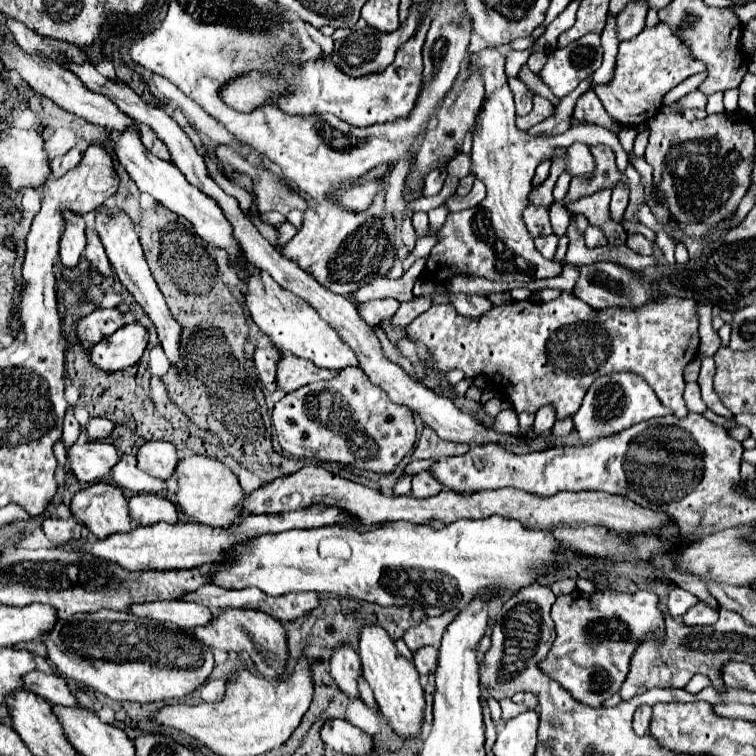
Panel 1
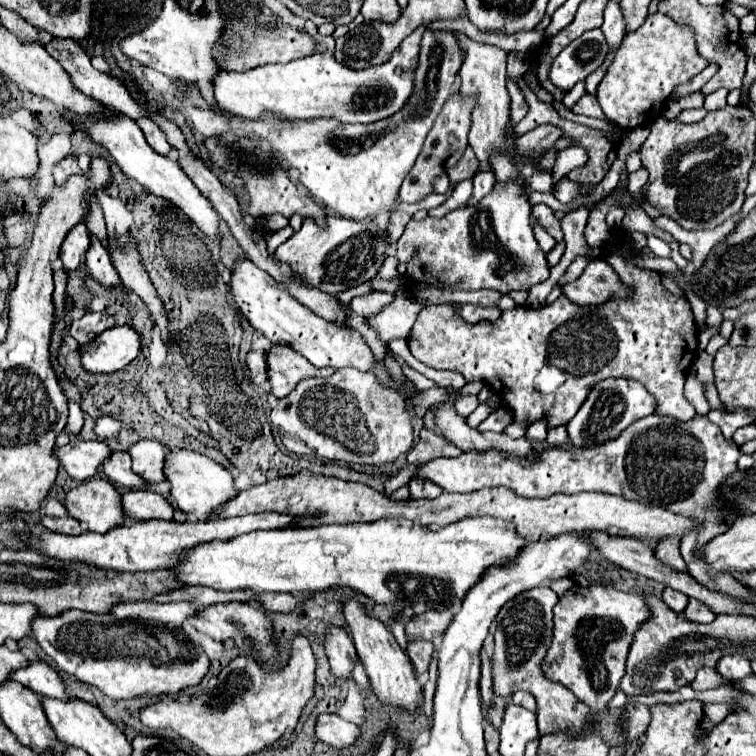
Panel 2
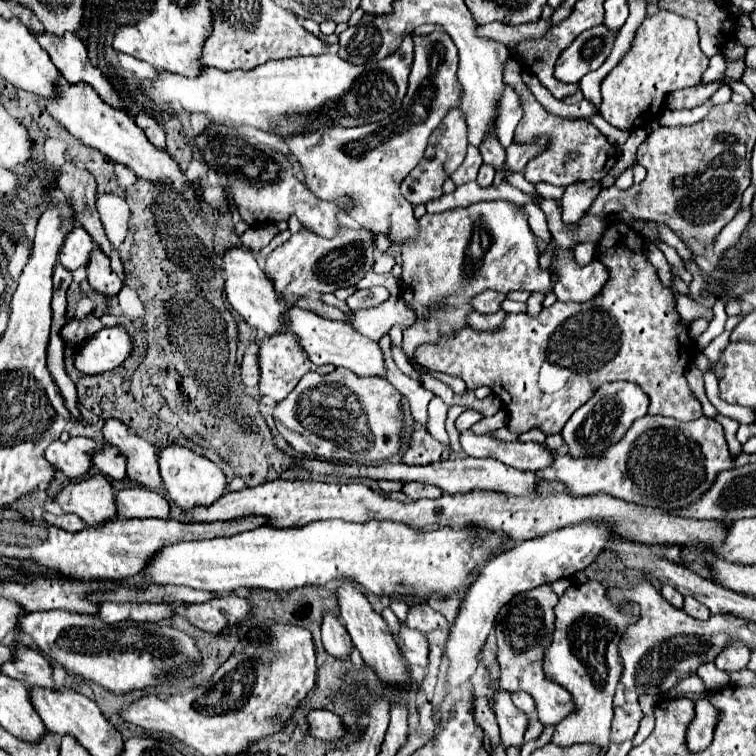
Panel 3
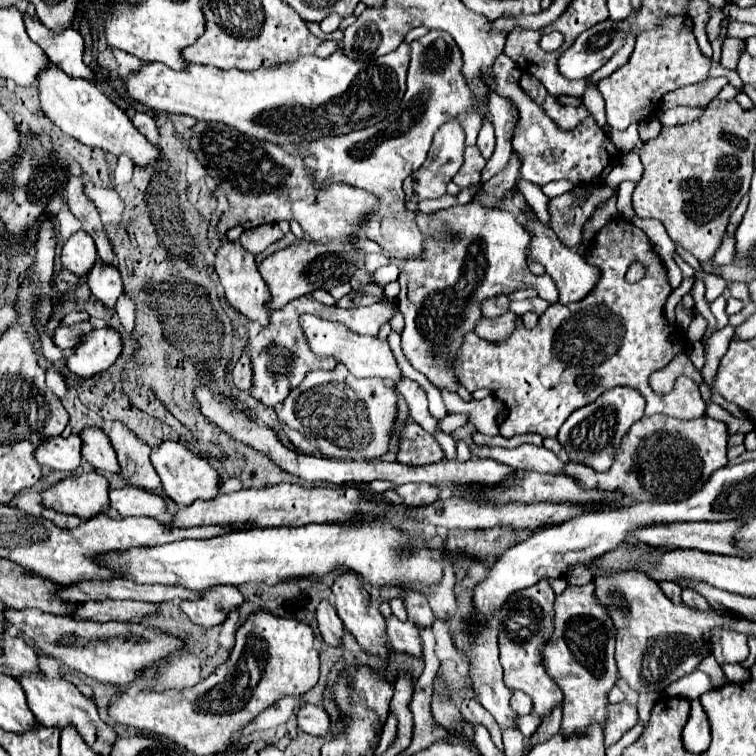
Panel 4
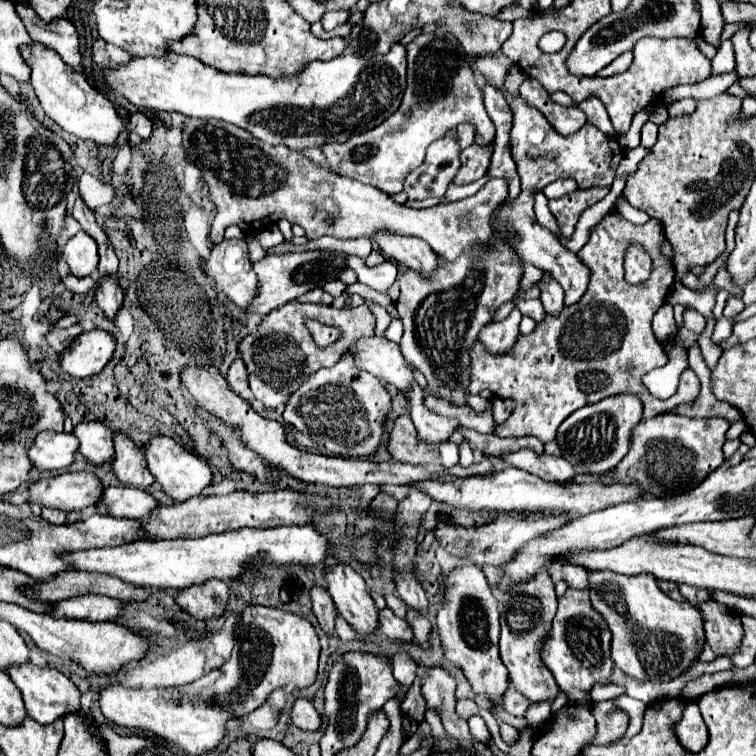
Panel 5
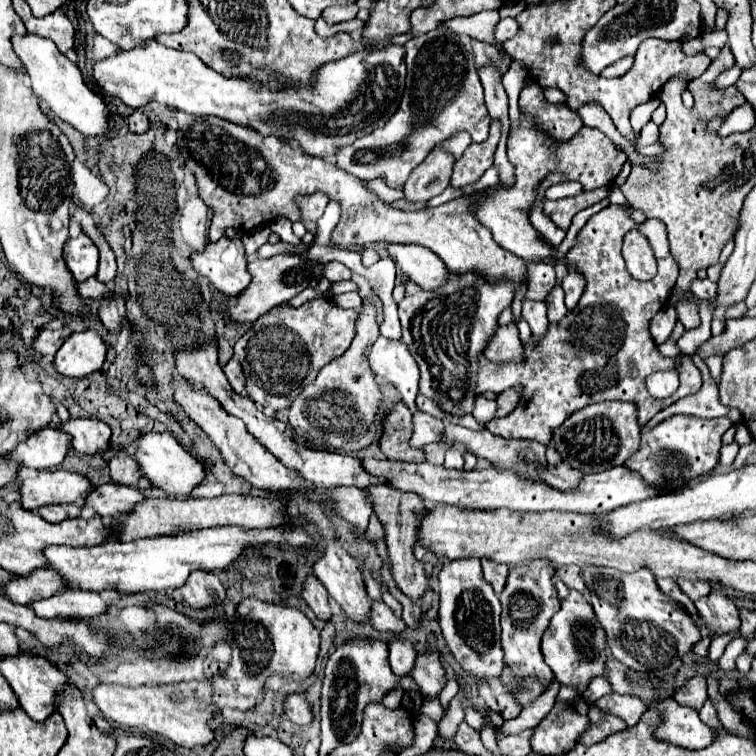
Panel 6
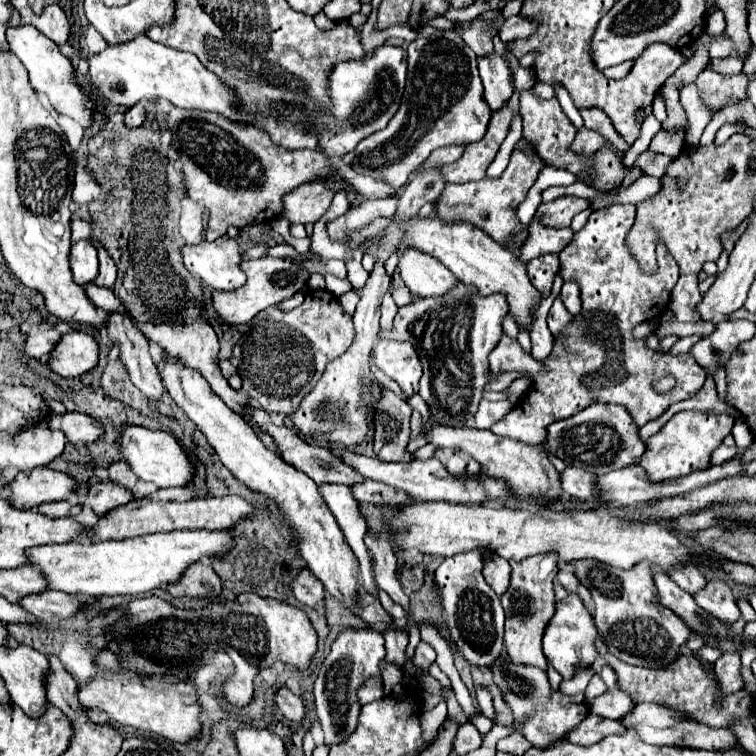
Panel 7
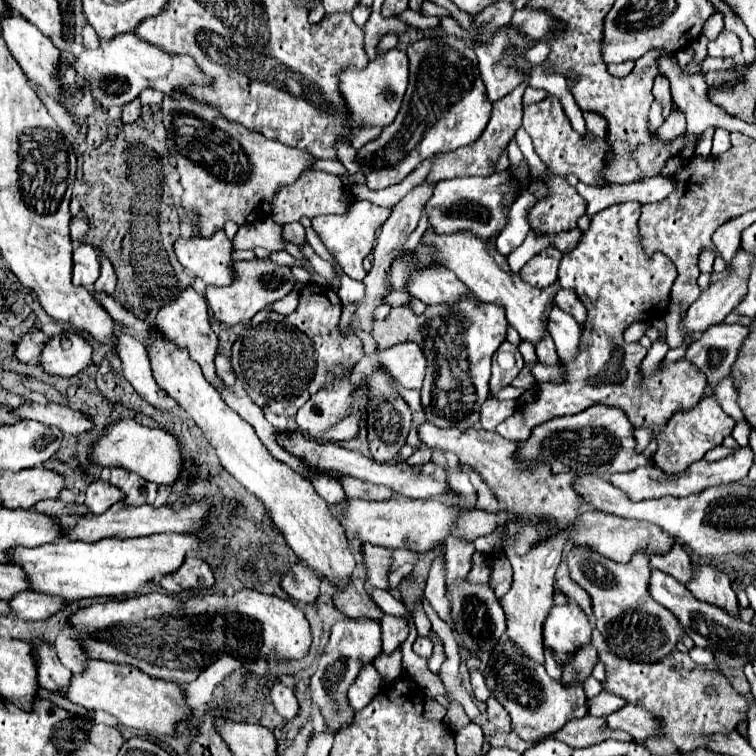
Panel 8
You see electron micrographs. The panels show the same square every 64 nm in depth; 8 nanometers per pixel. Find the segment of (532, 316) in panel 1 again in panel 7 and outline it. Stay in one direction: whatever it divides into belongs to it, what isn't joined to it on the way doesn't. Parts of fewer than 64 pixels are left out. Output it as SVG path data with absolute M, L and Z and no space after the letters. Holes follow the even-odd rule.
M612 204L608 208L592 212L588 224L576 232L574 240L560 252L560 276L564 282L576 282L580 286L580 300L582 300L582 316L576 316L572 322L572 328L568 328L568 348L556 348L552 350L552 356L544 362L546 372L532 378L532 388L528 392L528 398L518 404L510 414L506 414L500 422L496 422L490 430L498 436L508 436L512 440L524 442L524 444L540 444L544 442L546 428L562 418L568 418L572 414L578 414L580 410L588 408L596 402L606 404L620 404L630 414L632 420L640 426L648 424L650 420L660 418L672 404L692 398L706 380L706 372L696 364L690 353L679 356L670 354L656 354L648 350L646 346L638 346L638 342L632 338L632 328L640 322L650 322L658 318L670 304L670 292L678 280L678 266L672 260L669 253L657 253L658 268L652 274L646 274L640 270L636 258L630 254L626 236L632 228L636 218L636 206L634 204ZM504 372L504 374L500 374L500 376L492 376L492 374L490 374L488 390L506 390L506 388L510 386L510 382L512 382L514 378L518 378L518 376L522 376L522 374L508 374L508 372ZM664 376L672 376L676 380L676 386L664 394L658 394L652 384L658 382Z

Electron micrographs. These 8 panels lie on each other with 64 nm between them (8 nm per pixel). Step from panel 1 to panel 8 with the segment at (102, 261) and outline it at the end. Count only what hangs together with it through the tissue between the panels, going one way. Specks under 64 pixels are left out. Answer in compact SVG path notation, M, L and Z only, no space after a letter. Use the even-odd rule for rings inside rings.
M116 332L116 348L122 360L122 374L134 386L134 390L158 410L174 410L178 402L170 398L152 378L146 346L124 332Z

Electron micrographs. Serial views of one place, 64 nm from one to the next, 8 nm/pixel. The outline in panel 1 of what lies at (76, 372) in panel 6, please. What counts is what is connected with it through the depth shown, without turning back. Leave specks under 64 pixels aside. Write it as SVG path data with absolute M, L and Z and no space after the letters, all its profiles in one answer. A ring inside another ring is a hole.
M126 324L92 346L88 356L96 368L104 372L116 372L136 364L142 358L146 344L146 330L140 324Z

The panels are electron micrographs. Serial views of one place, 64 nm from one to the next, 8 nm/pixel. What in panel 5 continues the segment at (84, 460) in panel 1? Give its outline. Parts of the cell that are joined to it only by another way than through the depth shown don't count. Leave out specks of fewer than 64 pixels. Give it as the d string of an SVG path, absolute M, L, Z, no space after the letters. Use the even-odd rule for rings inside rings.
M46 430L40 432L28 450L32 466L42 470L62 470L74 462L74 452L78 450L78 440L66 432Z

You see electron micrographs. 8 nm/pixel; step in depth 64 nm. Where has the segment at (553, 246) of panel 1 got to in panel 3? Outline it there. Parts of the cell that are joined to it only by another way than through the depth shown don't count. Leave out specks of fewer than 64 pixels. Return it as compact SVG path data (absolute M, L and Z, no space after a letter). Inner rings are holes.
M527 203L522 206L526 214L528 210L528 224L539 240L542 240L544 247L547 247L551 240L551 234L548 230L547 220L542 210L535 203Z

